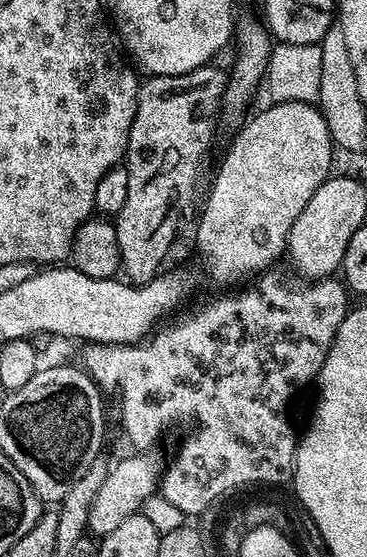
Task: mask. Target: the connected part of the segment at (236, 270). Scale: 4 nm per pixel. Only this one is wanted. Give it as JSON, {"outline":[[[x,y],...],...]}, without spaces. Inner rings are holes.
{"outline":[[[285,101],[270,103],[268,107],[263,109],[262,112],[255,113],[256,111],[254,111],[248,117],[250,120],[238,130],[237,137],[230,142],[229,149],[226,150],[225,157],[222,158],[221,165],[218,166],[217,173],[213,176],[213,185],[209,188],[209,197],[205,200],[205,209],[201,212],[201,221],[197,224],[197,252],[201,255],[201,262],[205,266],[206,274],[219,284],[240,285],[242,282],[256,277],[274,265],[272,263],[280,254],[282,256],[286,251],[289,235],[291,234],[291,226],[295,222],[295,218],[299,218],[299,214],[302,212],[303,206],[307,206],[307,201],[311,198],[311,194],[315,194],[318,186],[329,179],[331,169],[334,167],[335,145],[328,130],[328,124],[316,103]]]}

